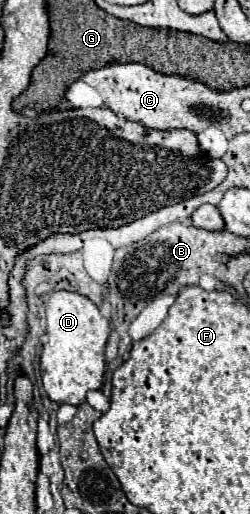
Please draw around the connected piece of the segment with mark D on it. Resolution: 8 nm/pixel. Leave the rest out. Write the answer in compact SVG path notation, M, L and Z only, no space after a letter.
M52 292L46 304L46 344L40 358L42 384L48 398L56 404L80 406L90 390L100 390L104 384L106 360L104 346L110 334L110 320L104 318L98 306L76 292Z

